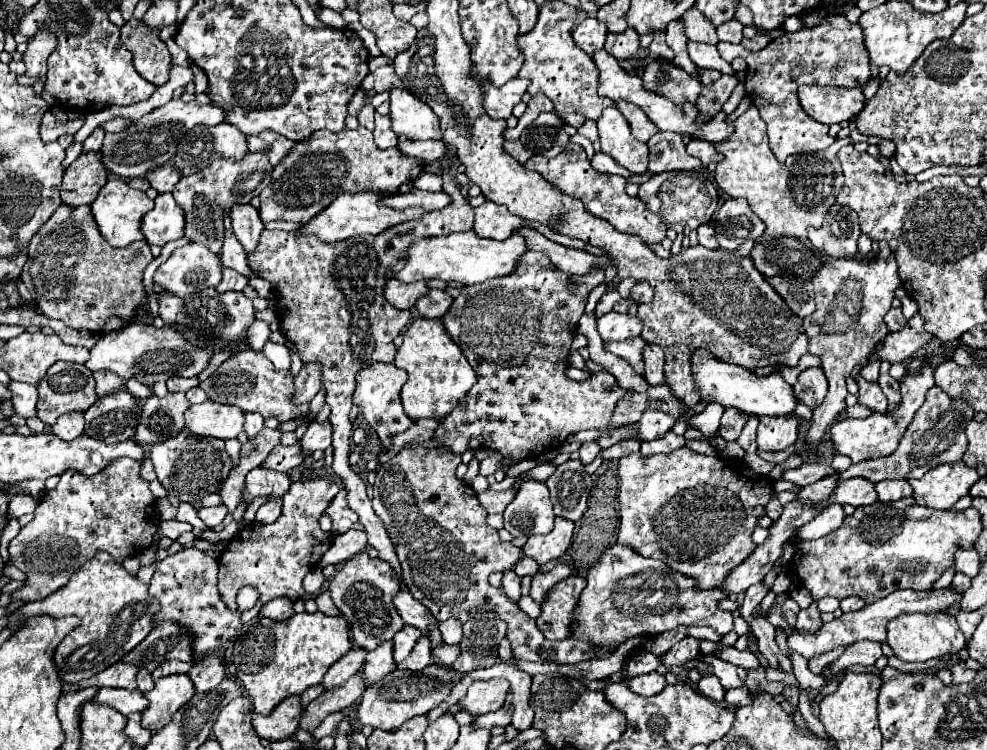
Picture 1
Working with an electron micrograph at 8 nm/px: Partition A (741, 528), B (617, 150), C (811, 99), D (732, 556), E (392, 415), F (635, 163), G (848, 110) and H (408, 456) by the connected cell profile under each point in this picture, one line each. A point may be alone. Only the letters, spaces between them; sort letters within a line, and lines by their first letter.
A D
B F
C G
E
H

